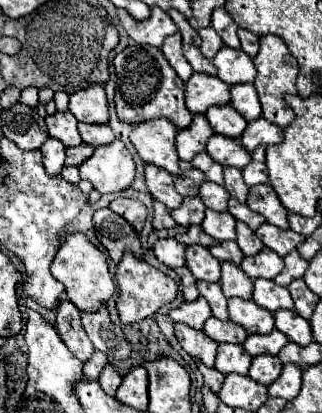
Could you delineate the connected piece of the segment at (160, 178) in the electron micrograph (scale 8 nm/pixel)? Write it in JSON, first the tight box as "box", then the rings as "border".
{"box":[145,164,183,210],"border":[[[153,164],[145,166],[145,182],[149,192],[153,194],[155,200],[163,202],[169,210],[179,208],[179,204],[183,202],[183,196],[175,190],[173,186],[173,176]]]}

